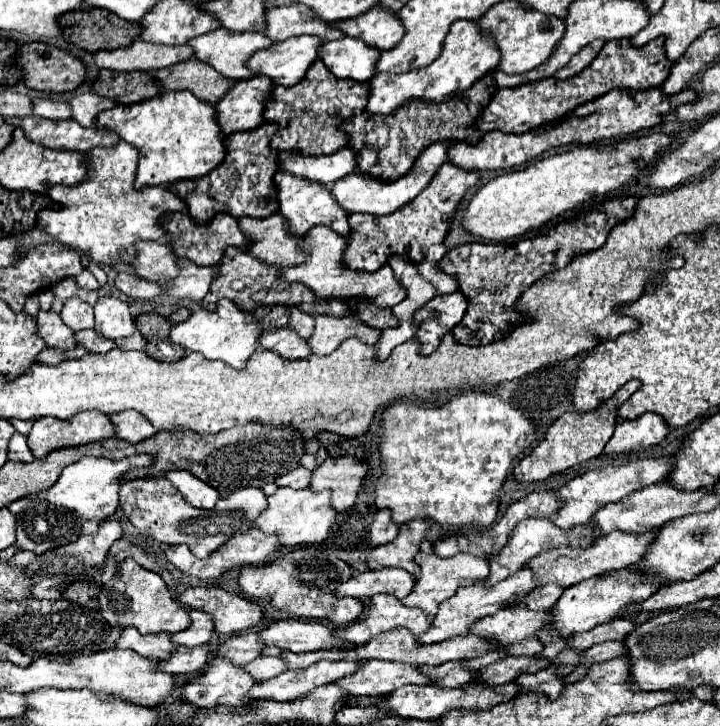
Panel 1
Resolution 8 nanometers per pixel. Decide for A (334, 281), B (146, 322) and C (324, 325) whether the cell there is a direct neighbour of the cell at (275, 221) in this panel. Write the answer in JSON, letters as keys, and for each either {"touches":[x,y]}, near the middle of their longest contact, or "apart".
{"A":{"touches":[303,259]},"B":"apart","C":"apart"}

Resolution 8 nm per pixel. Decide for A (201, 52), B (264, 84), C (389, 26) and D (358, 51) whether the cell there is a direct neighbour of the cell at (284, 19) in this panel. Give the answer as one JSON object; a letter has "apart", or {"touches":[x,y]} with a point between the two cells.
{"A":{"touches":[268,36]},"B":"apart","C":{"touches":[338,29]},"D":{"touches":[335,39]}}

